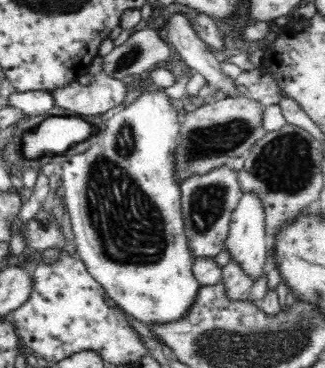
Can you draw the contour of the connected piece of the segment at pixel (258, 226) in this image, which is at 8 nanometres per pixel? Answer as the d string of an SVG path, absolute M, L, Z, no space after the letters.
M244 194L235 210L233 210L231 219L223 251L229 253L229 262L237 263L241 267L241 271L254 284L264 274L263 266L265 266L270 246L269 235L265 231L263 206L258 196L255 194Z

